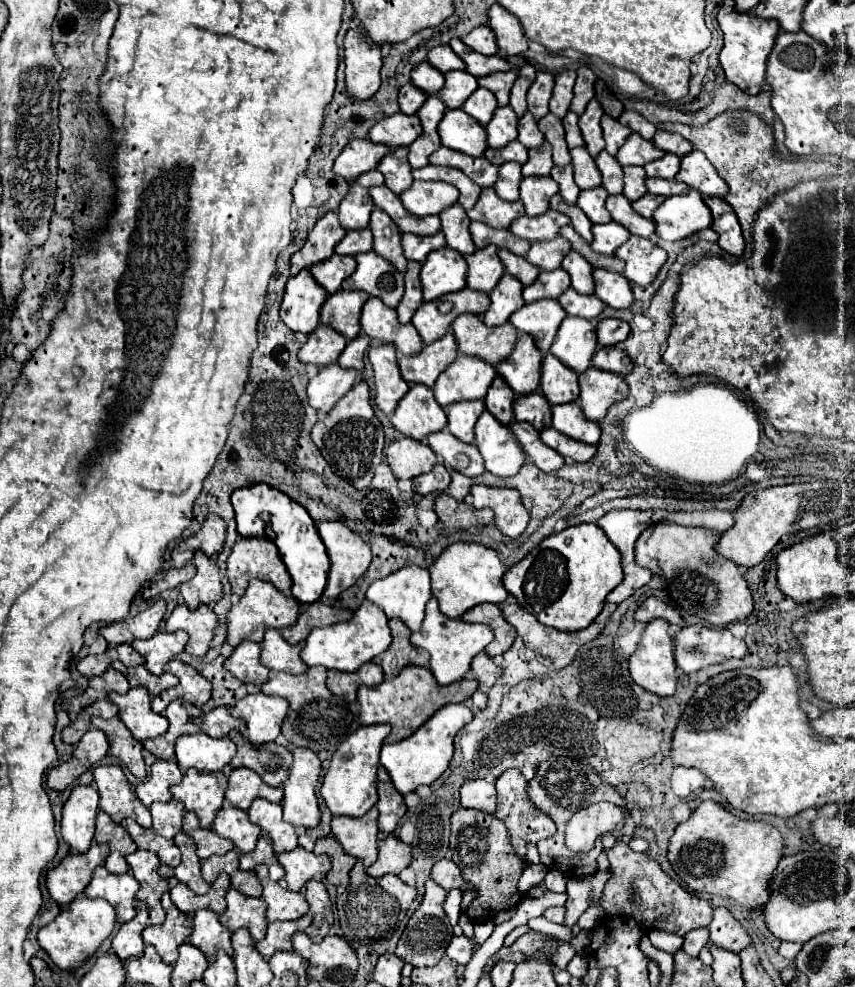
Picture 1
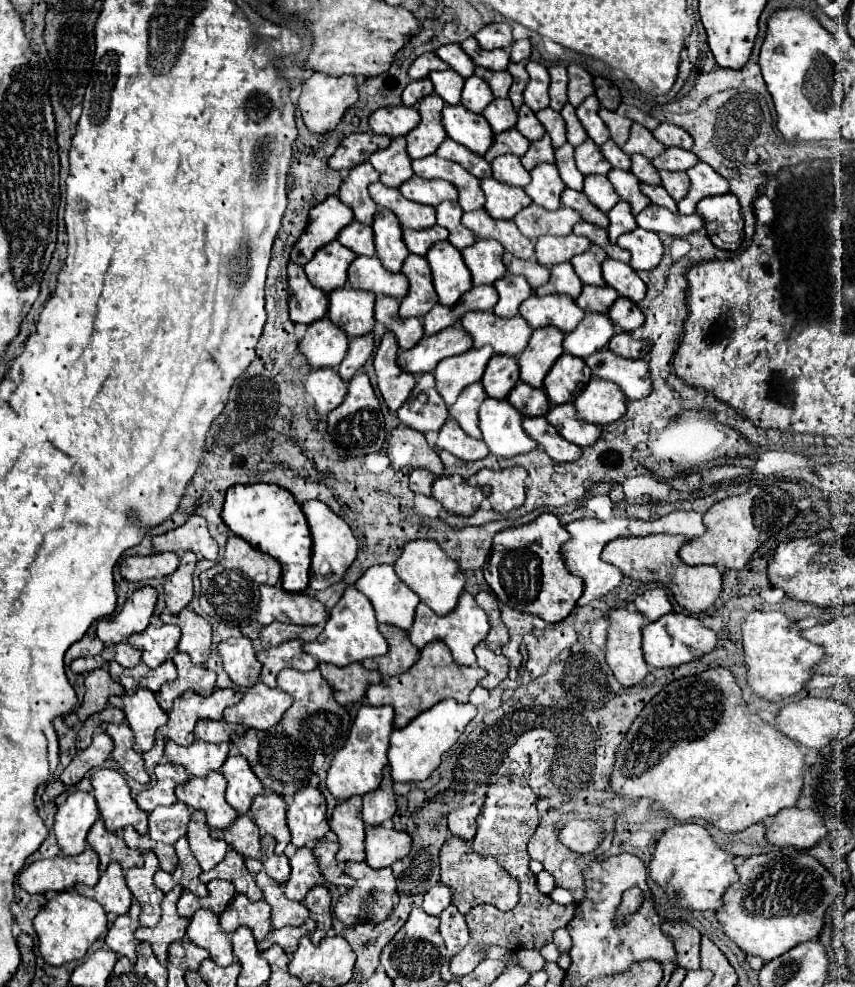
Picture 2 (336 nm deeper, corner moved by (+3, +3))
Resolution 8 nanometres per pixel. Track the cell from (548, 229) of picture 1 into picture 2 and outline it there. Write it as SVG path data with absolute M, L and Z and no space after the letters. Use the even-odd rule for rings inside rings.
M530 204L514 216L514 222L526 238L536 240L538 236L543 235L570 234L572 226L580 222L580 214L576 214L576 210L572 208L558 208L550 212L550 210L544 210L542 206Z

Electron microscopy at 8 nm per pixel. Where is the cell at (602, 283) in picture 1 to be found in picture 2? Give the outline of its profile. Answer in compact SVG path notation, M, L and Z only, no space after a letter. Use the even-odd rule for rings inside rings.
M606 258L602 262L602 274L604 274L606 284L612 286L614 290L618 290L620 296L624 296L632 302L640 302L646 296L646 284L640 280L640 276L628 264Z

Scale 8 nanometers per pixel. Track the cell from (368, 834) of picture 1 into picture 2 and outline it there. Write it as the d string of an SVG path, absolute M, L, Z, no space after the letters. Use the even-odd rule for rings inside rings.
M352 796L334 808L332 832L338 836L338 860L340 862L362 862L364 850L364 822L362 822L362 796Z

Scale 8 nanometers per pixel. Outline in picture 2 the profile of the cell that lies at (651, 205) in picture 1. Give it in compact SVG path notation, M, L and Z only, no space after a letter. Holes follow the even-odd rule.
M640 184L640 192L642 192L644 196L648 196L648 198L650 198L650 202L660 204L660 206L668 208L670 212L676 212L676 210L678 210L676 202L668 196L668 192L666 192L662 186L648 186L648 184Z

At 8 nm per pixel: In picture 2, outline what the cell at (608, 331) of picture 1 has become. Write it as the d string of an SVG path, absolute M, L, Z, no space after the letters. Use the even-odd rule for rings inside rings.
M618 298L618 300L612 304L608 316L610 316L610 320L612 320L620 330L624 330L624 332L632 332L632 330L636 330L636 328L640 328L640 326L644 324L644 314L642 314L640 308L638 308L632 300L628 300L628 298Z

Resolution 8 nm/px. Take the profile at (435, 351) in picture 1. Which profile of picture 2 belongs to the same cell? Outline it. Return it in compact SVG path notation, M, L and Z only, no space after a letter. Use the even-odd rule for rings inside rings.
M450 326L434 336L424 336L414 348L398 354L398 366L410 374L432 372L442 358L468 352L472 338L462 328Z

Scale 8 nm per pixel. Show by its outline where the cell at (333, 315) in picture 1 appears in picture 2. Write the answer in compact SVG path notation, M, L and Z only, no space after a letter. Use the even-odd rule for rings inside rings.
M350 286L334 290L330 294L328 318L350 338L364 336L374 326L374 294Z

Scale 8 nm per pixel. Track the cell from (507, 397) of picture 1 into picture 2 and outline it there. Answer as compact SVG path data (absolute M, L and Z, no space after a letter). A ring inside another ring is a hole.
M494 354L494 358L488 362L486 372L482 376L486 394L490 398L504 400L504 398L508 398L508 394L510 394L512 386L516 386L516 382L520 382L516 358Z

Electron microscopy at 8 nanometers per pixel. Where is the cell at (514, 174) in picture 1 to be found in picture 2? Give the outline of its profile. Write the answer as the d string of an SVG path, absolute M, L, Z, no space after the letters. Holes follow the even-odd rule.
M504 154L504 156L494 158L492 170L494 170L494 178L498 182L510 184L510 186L524 188L530 182L530 174L520 164L520 158L516 158L512 154Z

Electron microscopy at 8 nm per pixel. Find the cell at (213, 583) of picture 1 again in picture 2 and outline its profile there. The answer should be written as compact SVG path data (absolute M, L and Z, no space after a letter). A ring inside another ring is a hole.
M184 552L180 558L180 566L174 574L164 578L164 592L166 592L166 606L172 614L178 614L182 608L190 604L194 598L194 568L196 568L196 554Z

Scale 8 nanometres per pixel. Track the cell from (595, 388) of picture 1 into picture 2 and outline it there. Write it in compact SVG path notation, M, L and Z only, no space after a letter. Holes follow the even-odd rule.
M602 348L600 352L588 356L586 364L594 376L618 384L628 400L640 400L652 390L646 360L616 358L608 348Z

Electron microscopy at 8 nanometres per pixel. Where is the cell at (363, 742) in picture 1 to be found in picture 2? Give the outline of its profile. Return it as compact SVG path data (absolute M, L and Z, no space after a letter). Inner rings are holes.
M362 706L354 724L350 728L348 740L342 750L338 750L332 758L332 764L328 768L326 788L336 800L348 800L356 794L368 794L374 792L382 782L382 768L388 764L386 752L388 752L388 736L392 732L392 718L394 710L392 706Z

